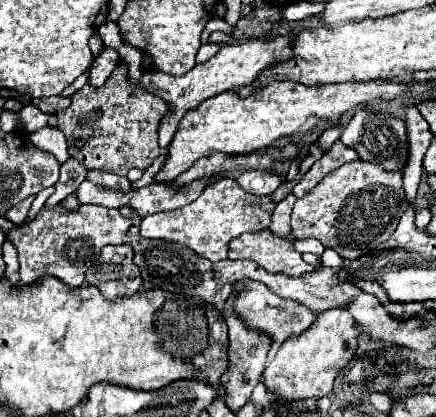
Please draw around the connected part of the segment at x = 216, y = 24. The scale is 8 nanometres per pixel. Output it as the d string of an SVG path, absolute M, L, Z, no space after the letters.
M213 17L209 23L207 23L207 27L205 27L205 31L203 31L203 35L207 37L211 31L223 31L223 33L231 33L235 27L233 25L229 25L227 21L223 21L223 19L219 19L219 17Z

